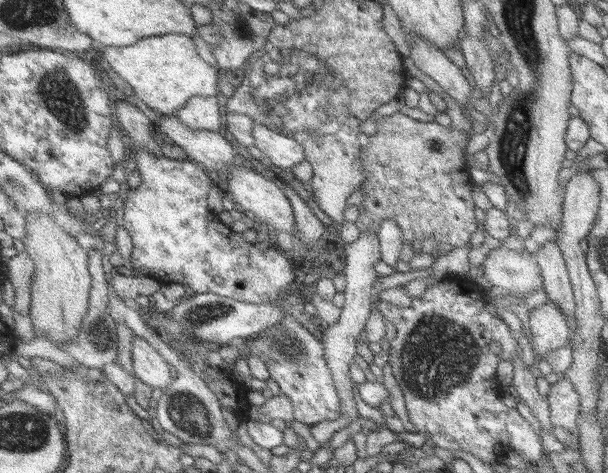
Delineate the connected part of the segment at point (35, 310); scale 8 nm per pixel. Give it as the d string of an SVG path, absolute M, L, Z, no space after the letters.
M26 214L25 238L21 240L23 249L35 262L35 274L32 280L32 306L29 317L34 327L36 336L43 334L61 350L71 344L79 336L80 328L83 326L85 316L90 310L90 296L93 278L89 272L89 253L85 247L79 246L77 237L70 235L57 221L55 217L48 214Z

